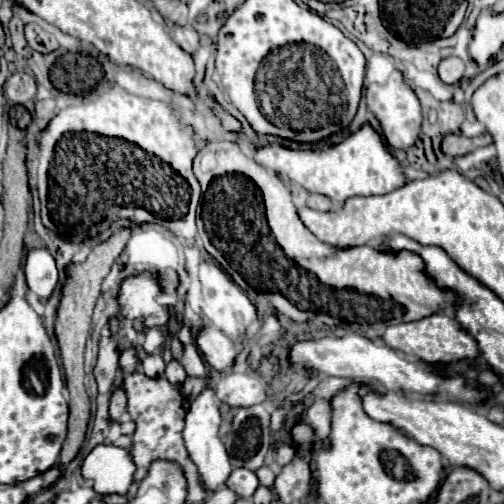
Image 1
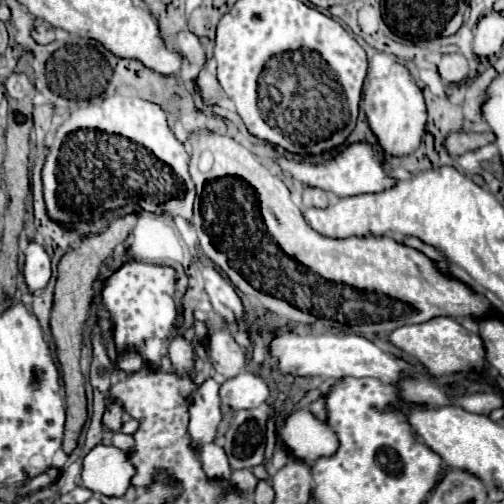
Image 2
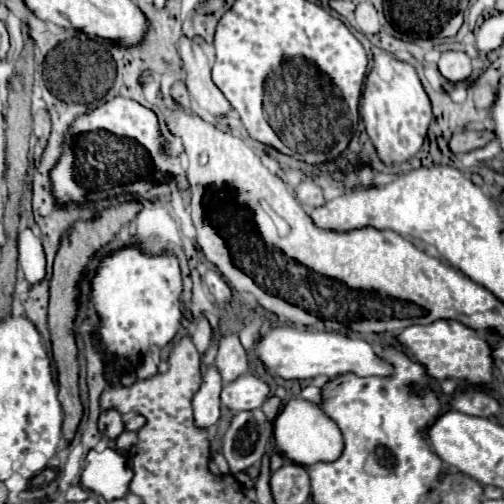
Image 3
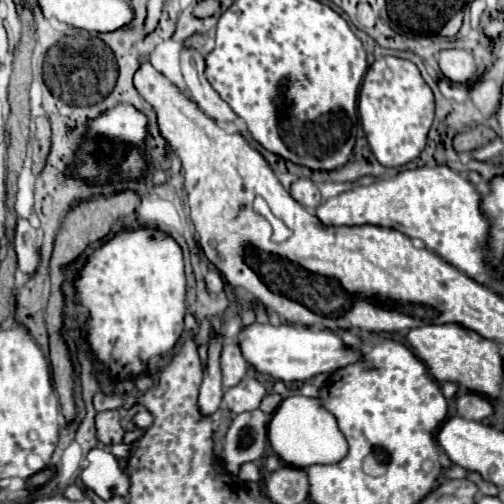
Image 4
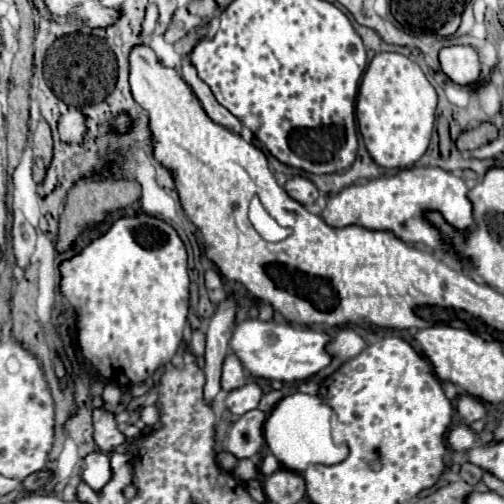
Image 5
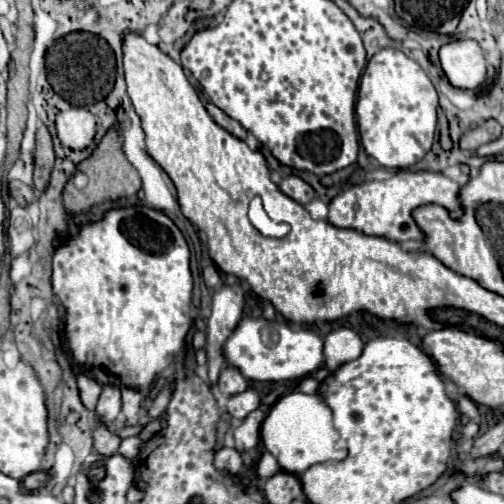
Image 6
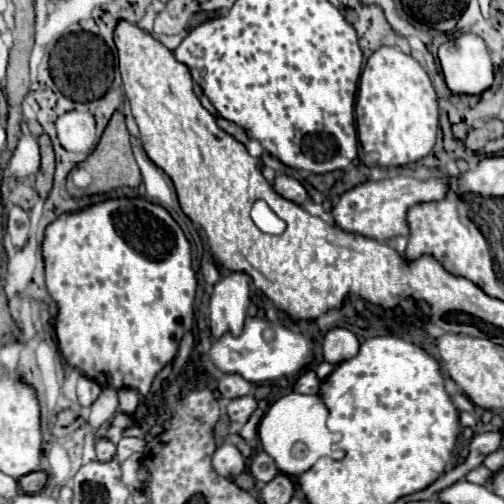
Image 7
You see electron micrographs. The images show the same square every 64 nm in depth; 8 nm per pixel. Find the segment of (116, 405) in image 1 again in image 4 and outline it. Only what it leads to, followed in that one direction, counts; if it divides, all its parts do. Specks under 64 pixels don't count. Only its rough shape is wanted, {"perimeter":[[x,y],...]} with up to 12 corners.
{"perimeter":[[118,410],[96,414],[98,440],[106,446],[122,442]]}

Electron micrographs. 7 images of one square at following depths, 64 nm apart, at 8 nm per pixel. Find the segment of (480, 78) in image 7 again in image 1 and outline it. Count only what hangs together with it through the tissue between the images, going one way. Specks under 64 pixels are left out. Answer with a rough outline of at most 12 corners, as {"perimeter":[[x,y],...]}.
{"perimeter":[[446,58],[438,74],[446,84],[462,78],[464,64],[458,58]]}

